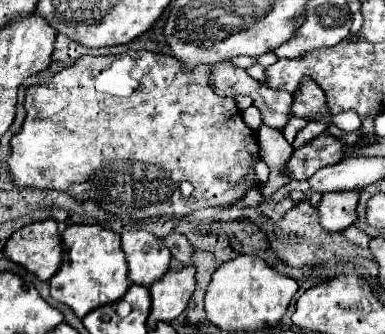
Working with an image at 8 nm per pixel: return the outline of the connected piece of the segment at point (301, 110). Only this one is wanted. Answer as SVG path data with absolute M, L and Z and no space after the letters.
M301 82L301 90L297 92L297 98L293 100L293 116L305 118L305 120L323 120L331 124L331 110L327 106L327 98L323 90L315 82Z

